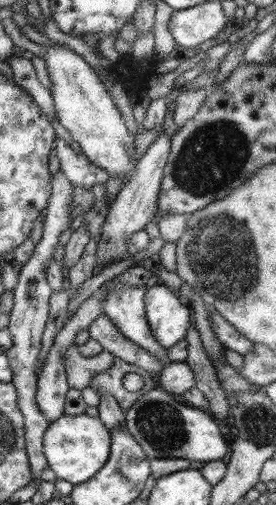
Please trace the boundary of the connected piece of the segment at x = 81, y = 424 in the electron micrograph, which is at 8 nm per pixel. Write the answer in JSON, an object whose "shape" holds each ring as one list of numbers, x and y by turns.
{"shape":[[85,413,79,415,62,415,56,421,50,422,44,434,44,454,48,468,56,479,68,482,70,485,80,485,89,481,102,469,109,460,111,434,99,417,90,417]]}

